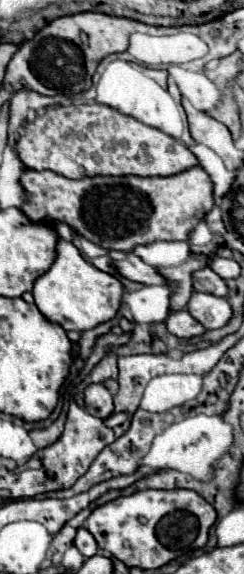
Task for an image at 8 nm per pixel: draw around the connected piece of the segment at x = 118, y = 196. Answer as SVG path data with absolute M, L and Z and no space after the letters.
M200 167L168 177L82 177L68 179L54 171L24 169L20 179L28 201L22 211L32 221L64 221L88 241L118 251L154 241L188 241L192 229L214 207L214 183Z

